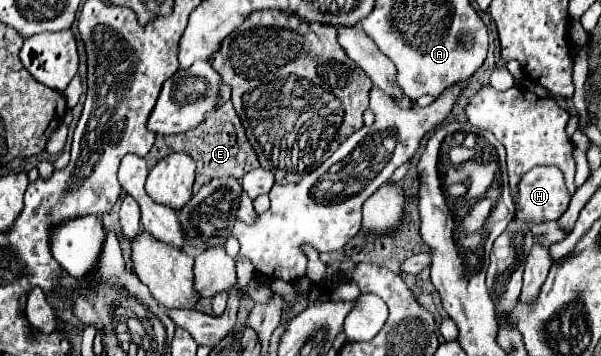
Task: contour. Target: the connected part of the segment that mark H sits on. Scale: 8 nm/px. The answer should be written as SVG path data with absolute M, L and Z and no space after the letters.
M535 167L527 171L517 187L515 219L525 225L559 219L569 207L569 191L559 167Z

